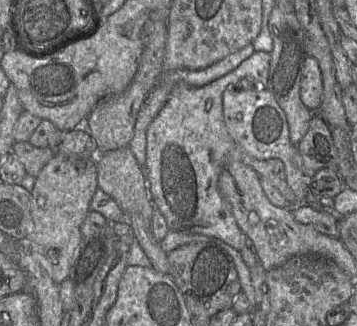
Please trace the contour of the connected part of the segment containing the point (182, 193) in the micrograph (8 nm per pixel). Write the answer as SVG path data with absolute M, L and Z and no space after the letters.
M259 51L255 52L252 54L248 59L244 60L236 69L233 71L227 73L226 75L214 80L213 82L202 86L202 87L191 87L186 84L177 84L173 88L171 95L167 102L164 104L162 109L159 111L157 116L153 119L153 121L149 124L147 128L147 144L146 144L146 178L147 178L147 184L148 184L148 191L150 194L150 198L154 206L164 215L168 228L170 230L175 230L175 231L183 231L183 232L188 232L188 233L193 233L193 234L202 234L206 235L211 238L216 238L219 240L222 240L226 242L227 244L231 245L238 251L241 251L242 248L245 245L245 241L247 236L241 231L240 227L237 224L237 221L232 213L232 209L230 204L222 197L220 194L219 188L218 188L218 181L220 174L225 166L225 164L228 161L228 155L231 150L235 148L239 148L242 153L242 161L252 167L260 177L265 177L268 180L270 180L272 183L279 183L283 182L283 179L281 179L279 176L277 176L274 171L272 166L268 161L265 160L257 160L256 158L253 158L252 156L248 155L246 152L243 151L243 149L236 143L236 141L230 136L225 122L224 122L224 116L223 116L223 93L225 89L230 86L230 85L235 85L235 86L243 86L245 84L257 84L262 87L267 88L267 83L268 83L268 77L269 77L269 70L270 70L270 60L271 60L271 55L268 52L264 51Z

